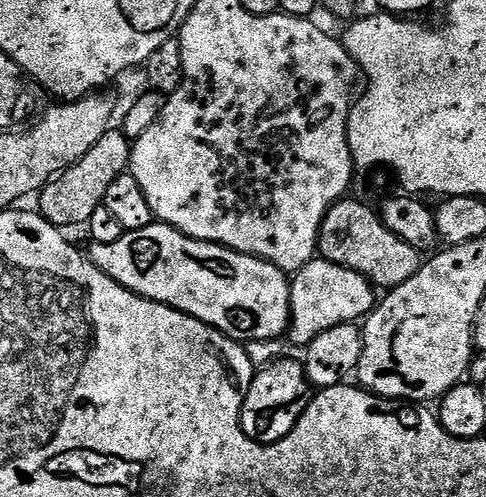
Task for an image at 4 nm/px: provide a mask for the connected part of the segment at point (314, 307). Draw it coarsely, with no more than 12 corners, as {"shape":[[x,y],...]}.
{"shape":[[314,258],[292,277],[287,340],[361,322],[375,307],[363,274]]}

